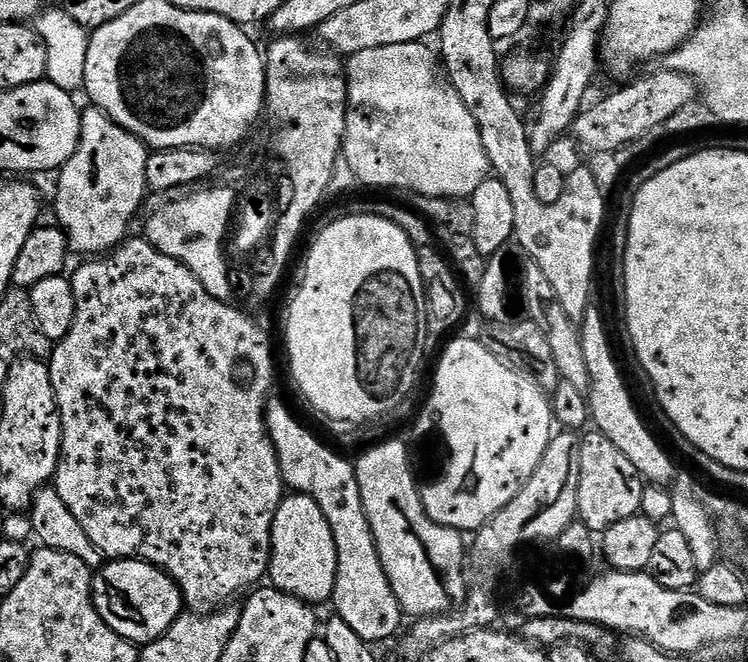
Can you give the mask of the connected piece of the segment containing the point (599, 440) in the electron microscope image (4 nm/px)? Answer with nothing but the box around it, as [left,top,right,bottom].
[576,430,646,534]

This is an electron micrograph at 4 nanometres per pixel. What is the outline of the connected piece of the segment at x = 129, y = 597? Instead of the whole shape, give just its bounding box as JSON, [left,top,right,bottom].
[92,559,185,646]

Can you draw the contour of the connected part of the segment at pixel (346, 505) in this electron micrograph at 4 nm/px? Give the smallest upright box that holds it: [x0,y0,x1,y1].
[266,399,406,645]

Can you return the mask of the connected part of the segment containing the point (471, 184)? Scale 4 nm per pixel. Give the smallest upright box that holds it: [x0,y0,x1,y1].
[342,41,489,199]

